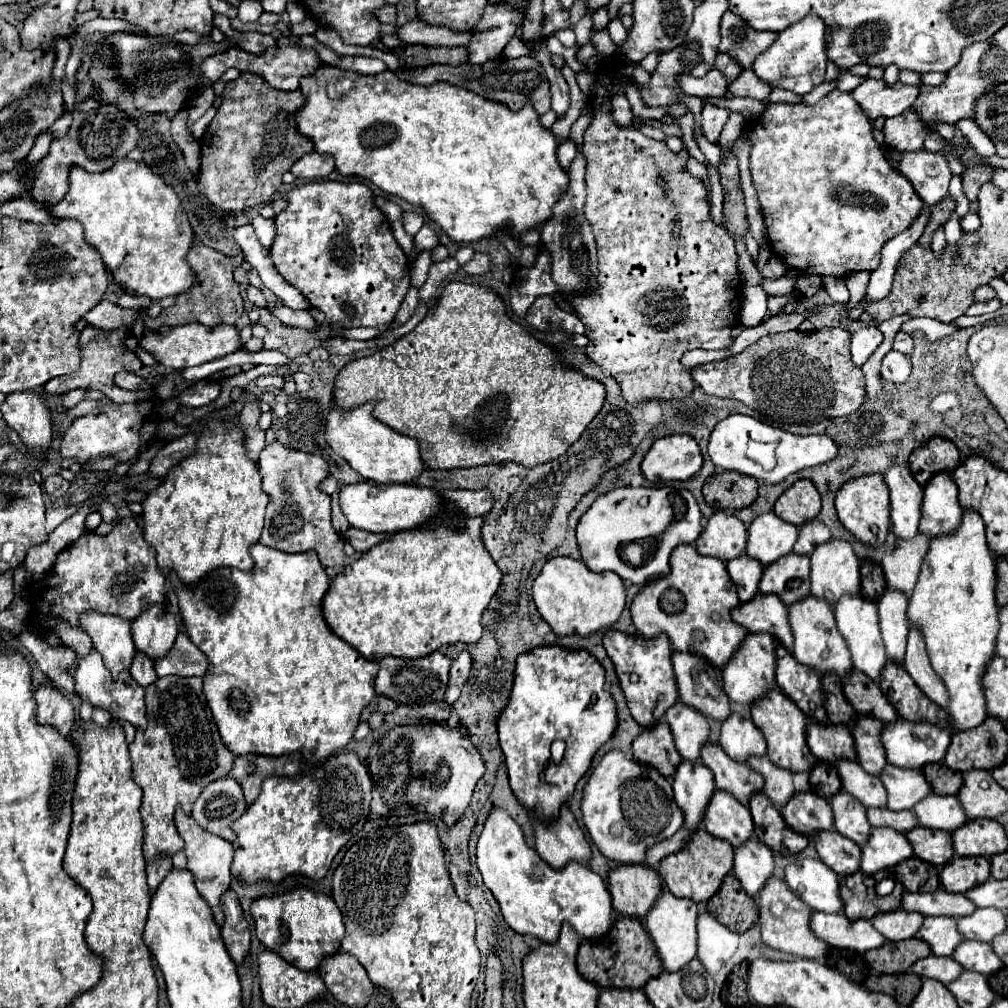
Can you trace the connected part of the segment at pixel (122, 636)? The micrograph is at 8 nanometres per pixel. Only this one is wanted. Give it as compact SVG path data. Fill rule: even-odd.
M87 613L81 619L81 629L93 639L95 651L101 653L103 663L115 677L131 667L137 653L131 639L131 623L113 615Z

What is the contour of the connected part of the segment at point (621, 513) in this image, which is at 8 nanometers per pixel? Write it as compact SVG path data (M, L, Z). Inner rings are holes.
M667 481L661 487L619 487L607 493L601 493L593 505L581 515L579 523L577 523L577 541L579 541L579 551L583 557L583 563L591 569L591 571L613 571L617 573L623 581L625 577L631 579L631 583L635 585L647 585L657 577L663 577L669 573L669 555L677 545L683 543L695 543L697 537L701 533L701 511L699 505L693 497L691 491L687 491L683 487L683 483L679 481ZM641 539L653 539L655 541L655 551L651 555L649 561L645 561L643 565L631 565L621 557L619 547L623 543L633 543L633 541L641 541Z

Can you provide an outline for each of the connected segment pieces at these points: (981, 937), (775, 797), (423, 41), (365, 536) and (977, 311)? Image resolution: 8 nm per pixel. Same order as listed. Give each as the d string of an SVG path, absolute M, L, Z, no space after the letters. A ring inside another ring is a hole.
M975 909L971 915L957 919L957 929L965 939L989 943L995 935L1005 931L1005 913L1001 909Z
M749 755L747 763L763 775L763 779L765 779L763 791L769 795L769 799L775 803L775 807L781 809L783 803L787 803L787 799L791 799L791 795L795 791L793 781L791 781L791 771L777 767L775 763L771 763L771 759L767 755L763 755L763 757Z
M411 21L405 23L399 31L397 31L399 39L409 43L409 45L447 45L447 47L457 47L457 45L467 45L467 41L471 39L471 33L457 33L451 29L443 29L443 27L435 27L435 25L427 25L423 21Z
M349 527L349 531L345 533L345 539L347 539L347 541L355 547L355 551L359 551L359 553L369 551L373 545L385 541L387 537L391 537L391 535L379 535L379 533L371 533L371 531L359 531L359 529L353 529L353 527Z
M989 299L989 301L979 301L979 303L973 303L965 315L983 315L983 313L993 313L1001 307L1001 301L999 299Z

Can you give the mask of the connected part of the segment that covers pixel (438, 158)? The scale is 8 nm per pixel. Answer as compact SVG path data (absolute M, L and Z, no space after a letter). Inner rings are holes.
M323 65L315 75L301 79L301 87L299 87L305 95L305 105L295 113L295 123L297 123L297 131L301 135L305 135L307 139L313 141L315 151L319 153L329 153L335 157L335 167L341 175L357 175L363 179L369 179L371 183L375 183L381 191L397 195L401 199L405 199L411 205L419 205L423 207L429 217L443 227L443 231L457 243L475 243L481 237L493 237L497 227L505 227L509 223L513 223L513 233L521 235L527 229L535 229L537 225L545 223L551 217L551 209L553 205L559 201L559 197L567 191L567 173L561 169L559 161L557 161L557 139L553 137L553 133L545 127L541 127L539 123L539 115L535 115L533 107L527 105L519 111L511 111L509 107L503 107L503 103L491 103L463 87L455 87L451 83L439 81L433 83L429 87L425 85L415 85L409 81L401 81L393 71L383 71L377 75L359 75L355 71L343 71L339 67L331 67L331 65Z

